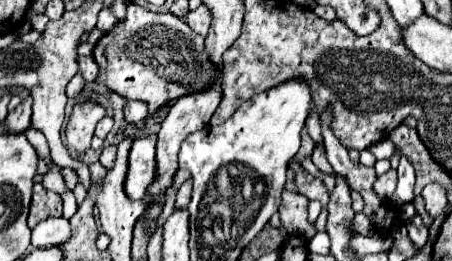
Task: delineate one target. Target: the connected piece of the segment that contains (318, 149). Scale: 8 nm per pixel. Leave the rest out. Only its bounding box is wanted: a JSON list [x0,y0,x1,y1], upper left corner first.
[311,145,334,175]

